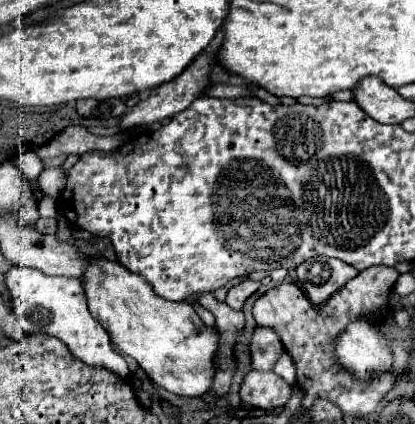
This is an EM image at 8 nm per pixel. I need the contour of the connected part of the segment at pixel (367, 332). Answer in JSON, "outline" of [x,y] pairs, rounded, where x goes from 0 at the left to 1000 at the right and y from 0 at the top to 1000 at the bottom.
{"outline":[[[855,755],[855,764],[841,764],[841,774],[807,802],[807,835],[812,854],[865,892],[942,873],[937,802],[884,755]]]}

